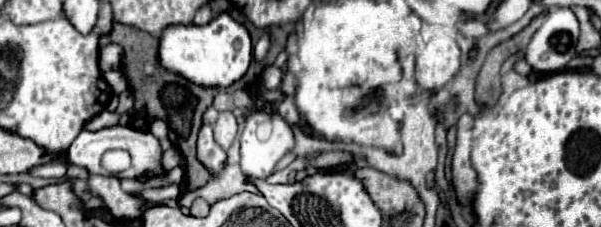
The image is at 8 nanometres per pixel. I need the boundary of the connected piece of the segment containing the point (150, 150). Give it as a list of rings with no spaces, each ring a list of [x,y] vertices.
[[[112,126],[112,128],[104,128],[98,132],[88,132],[82,130],[80,136],[72,142],[70,150],[68,150],[68,160],[76,166],[86,168],[90,174],[108,174],[102,166],[100,166],[100,158],[104,152],[108,150],[128,150],[132,156],[132,166],[120,174],[120,178],[138,178],[140,174],[150,174],[150,176],[160,176],[162,174],[162,166],[160,166],[160,158],[162,158],[162,148],[160,142],[146,130],[136,130],[130,126]]]

